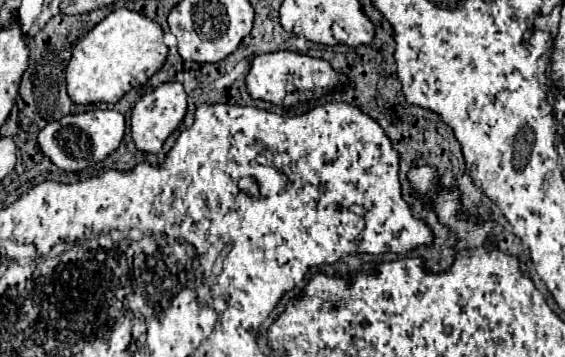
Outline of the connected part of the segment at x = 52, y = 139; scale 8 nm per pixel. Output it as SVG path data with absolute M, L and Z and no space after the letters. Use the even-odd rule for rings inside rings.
M96 109L80 115L66 115L60 121L48 123L38 135L38 145L42 153L50 157L50 161L56 167L64 171L82 171L112 155L120 147L124 131L126 131L126 121L122 113L114 109Z

